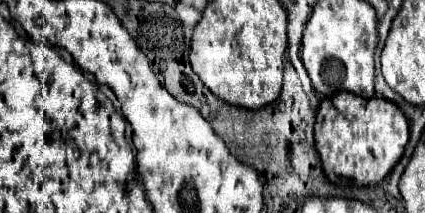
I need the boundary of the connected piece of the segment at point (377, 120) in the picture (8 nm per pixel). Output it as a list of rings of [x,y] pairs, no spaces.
[[[341,91],[325,97],[319,105],[315,123],[315,143],[321,165],[331,183],[341,185],[353,181],[357,185],[379,183],[401,159],[409,141],[409,121],[403,111],[383,97],[363,99],[355,93]]]

